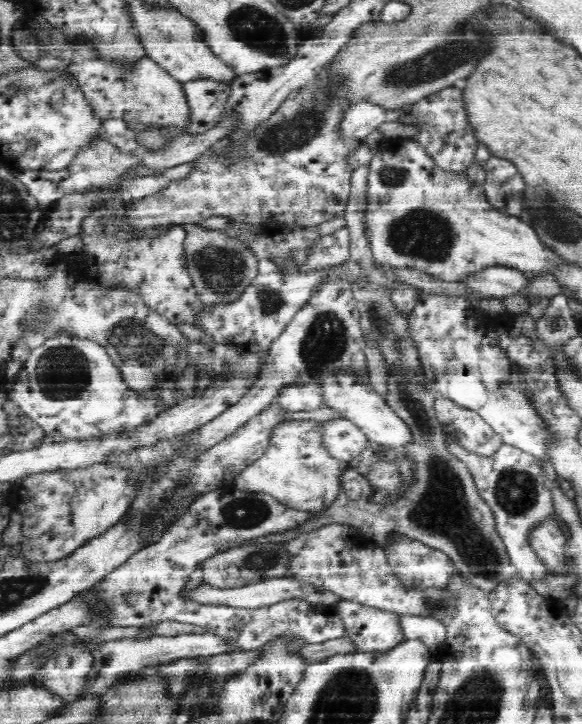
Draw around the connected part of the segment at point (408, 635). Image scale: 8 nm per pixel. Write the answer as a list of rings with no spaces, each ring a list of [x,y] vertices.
[[[402,615],[401,621],[405,639],[422,642],[433,654],[446,644],[448,636],[443,621],[410,615]]]

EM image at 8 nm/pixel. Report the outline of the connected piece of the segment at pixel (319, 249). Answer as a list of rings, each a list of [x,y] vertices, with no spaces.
[[[342,227],[333,234],[325,235],[313,248],[313,253],[307,263],[300,267],[300,271],[320,268],[330,264],[340,264],[351,258],[351,234],[350,230]]]

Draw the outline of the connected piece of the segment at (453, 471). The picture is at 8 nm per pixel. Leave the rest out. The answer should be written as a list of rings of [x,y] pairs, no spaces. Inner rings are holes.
[[[371,284],[353,286],[352,291],[360,309],[361,327],[377,336],[381,353],[389,365],[389,393],[385,401],[404,419],[404,423],[408,424],[412,432],[415,432],[417,441],[404,449],[407,449],[417,462],[419,473],[416,482],[408,489],[403,499],[390,506],[382,506],[372,501],[365,478],[348,470],[343,474],[340,494],[319,519],[307,522],[302,528],[295,528],[283,535],[267,536],[253,542],[291,540],[324,524],[343,522],[358,528],[366,540],[370,539],[380,547],[386,532],[397,530],[430,548],[445,552],[455,562],[456,572],[465,582],[489,596],[502,583],[511,583],[518,579],[518,571],[512,564],[503,538],[497,531],[494,511],[480,494],[468,467],[447,451],[443,434],[445,427],[438,420],[434,407],[437,396],[418,389],[418,354],[404,337],[406,321],[402,313],[397,312],[385,292],[373,288]]]

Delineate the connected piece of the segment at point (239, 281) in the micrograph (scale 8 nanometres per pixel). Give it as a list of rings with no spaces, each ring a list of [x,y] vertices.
[[[189,223],[184,249],[187,252],[187,265],[200,299],[202,310],[216,305],[232,304],[246,292],[246,288],[255,280],[259,262],[244,245],[228,236],[222,230],[205,229]]]

